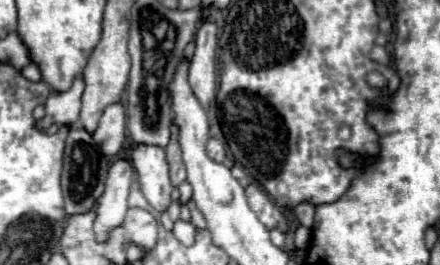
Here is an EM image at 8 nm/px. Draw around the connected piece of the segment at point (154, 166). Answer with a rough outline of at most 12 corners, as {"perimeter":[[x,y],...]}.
{"perimeter":[[136,144],[132,164],[140,190],[158,212],[168,210],[164,148]]}

